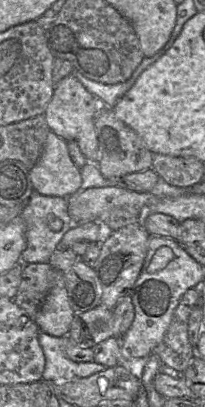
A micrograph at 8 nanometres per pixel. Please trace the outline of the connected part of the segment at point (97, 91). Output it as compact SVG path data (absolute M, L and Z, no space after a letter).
M158 52L152 57L145 57L130 79L123 83L107 85L95 82L83 76L80 72L75 71L75 69L71 74L76 77L93 96L102 99L107 107L113 109L117 102L133 87L140 75L164 54L165 52L162 54Z

